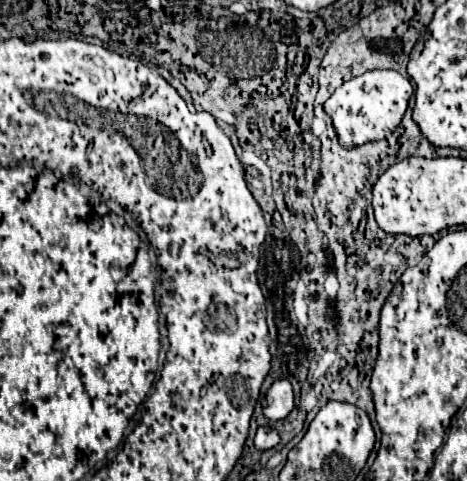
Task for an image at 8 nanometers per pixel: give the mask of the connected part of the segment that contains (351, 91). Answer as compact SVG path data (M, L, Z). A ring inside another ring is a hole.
M374 69L360 77L346 81L338 87L324 103L324 113L330 115L334 131L342 147L358 147L370 141L386 139L402 121L406 113L408 99L412 97L414 89L410 81L394 69Z

